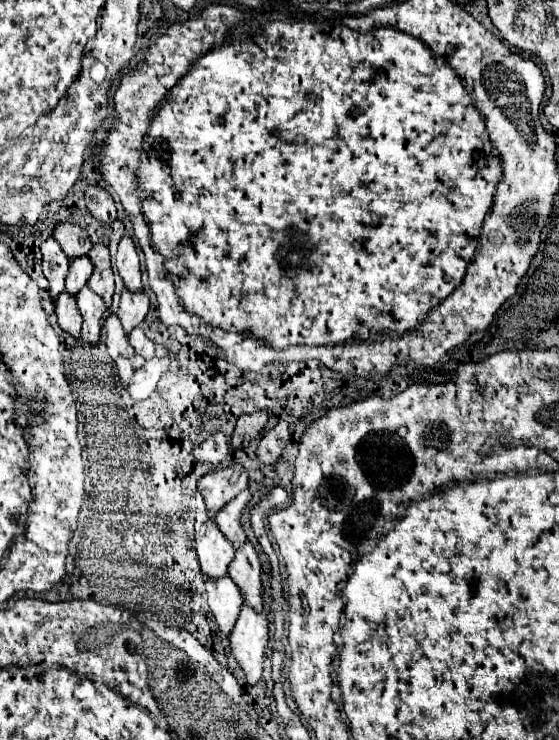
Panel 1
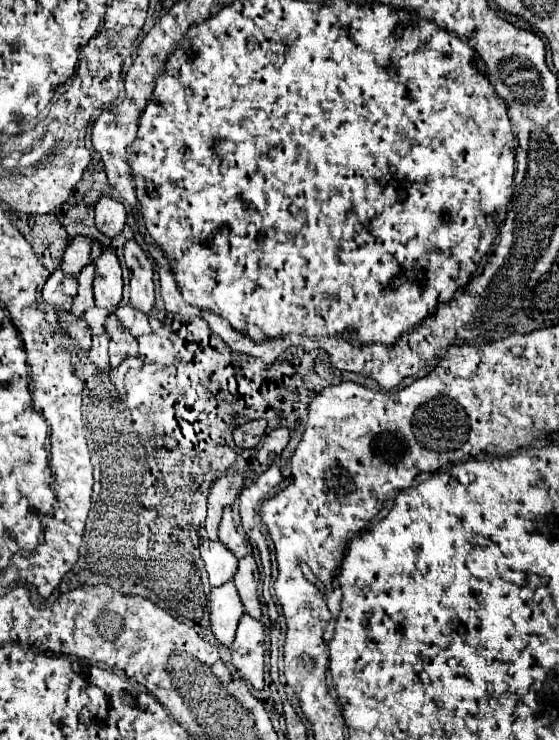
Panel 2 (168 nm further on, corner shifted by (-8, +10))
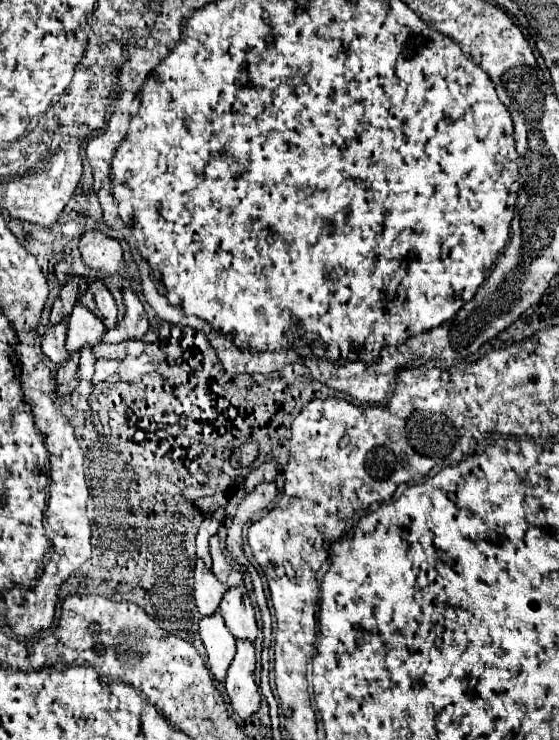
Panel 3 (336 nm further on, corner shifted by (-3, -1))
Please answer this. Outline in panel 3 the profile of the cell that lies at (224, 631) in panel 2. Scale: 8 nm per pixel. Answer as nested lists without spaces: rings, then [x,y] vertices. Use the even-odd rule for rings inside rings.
[[[215,613],[211,617],[203,617],[199,623],[199,635],[207,651],[207,665],[213,677],[223,683],[225,673],[233,661],[235,655],[235,639],[229,635],[221,613]]]

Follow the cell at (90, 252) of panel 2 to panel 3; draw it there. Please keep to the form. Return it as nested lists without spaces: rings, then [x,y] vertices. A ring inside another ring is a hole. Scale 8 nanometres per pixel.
[[[71,277],[71,279],[63,285],[59,297],[57,297],[55,303],[53,303],[51,323],[59,323],[59,319],[69,317],[71,311],[73,311],[73,307],[75,307],[75,303],[79,301],[79,295],[81,295],[81,279],[79,279],[79,277]]]

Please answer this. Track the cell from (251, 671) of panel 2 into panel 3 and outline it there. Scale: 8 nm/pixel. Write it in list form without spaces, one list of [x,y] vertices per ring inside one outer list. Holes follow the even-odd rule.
[[[237,641],[237,653],[227,671],[227,695],[233,711],[245,721],[261,703],[261,693],[255,683],[255,649],[249,641]]]

